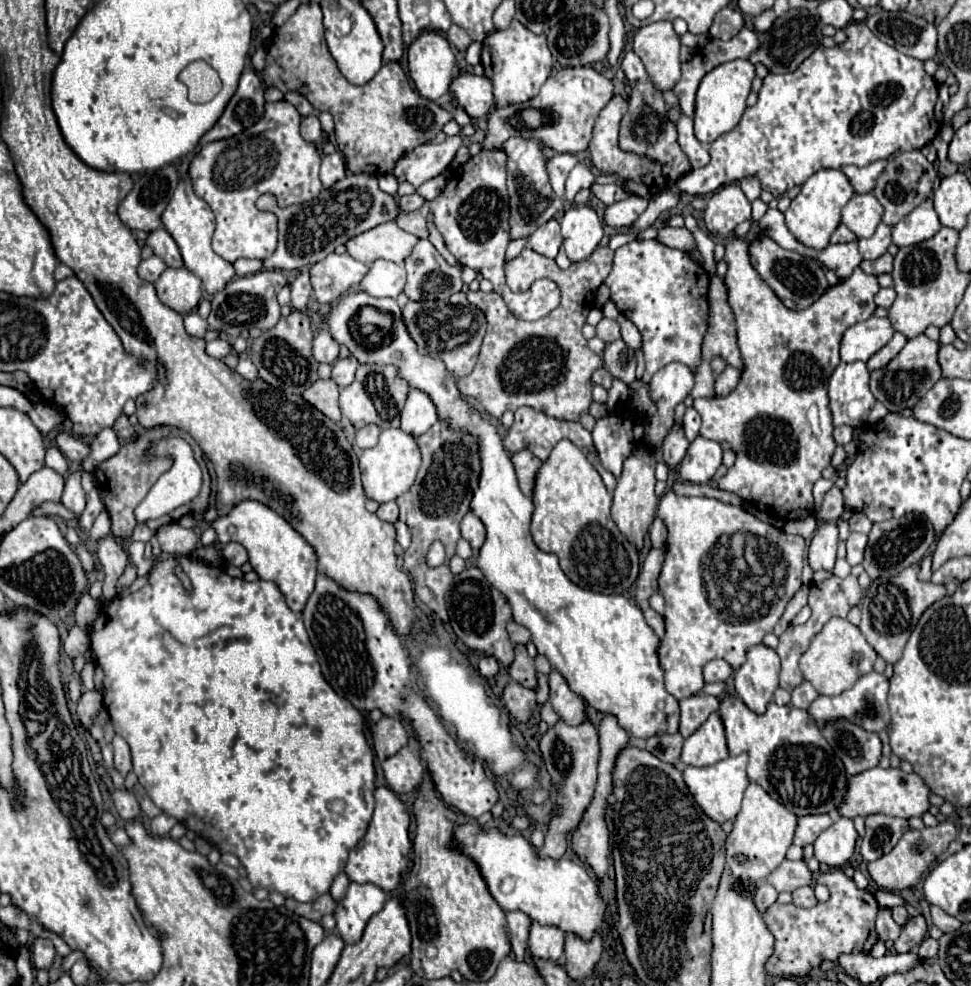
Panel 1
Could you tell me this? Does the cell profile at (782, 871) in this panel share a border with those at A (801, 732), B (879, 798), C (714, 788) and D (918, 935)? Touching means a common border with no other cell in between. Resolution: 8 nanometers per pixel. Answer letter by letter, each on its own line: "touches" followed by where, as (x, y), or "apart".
A: apart
B: apart
C: apart
D: apart

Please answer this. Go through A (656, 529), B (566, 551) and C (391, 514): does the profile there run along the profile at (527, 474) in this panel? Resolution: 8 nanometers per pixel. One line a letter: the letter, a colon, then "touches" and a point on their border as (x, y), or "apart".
A: apart
B: touches (535, 478)
C: apart

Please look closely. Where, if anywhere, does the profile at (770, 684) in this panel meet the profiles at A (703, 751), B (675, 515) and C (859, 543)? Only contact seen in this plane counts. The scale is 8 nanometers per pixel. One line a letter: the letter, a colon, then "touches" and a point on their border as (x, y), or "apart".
A: apart
B: touches (746, 656)
C: apart

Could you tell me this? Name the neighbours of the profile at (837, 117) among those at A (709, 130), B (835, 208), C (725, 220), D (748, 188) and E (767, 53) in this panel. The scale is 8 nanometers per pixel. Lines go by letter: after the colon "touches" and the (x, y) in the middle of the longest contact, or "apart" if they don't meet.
A: touches (729, 130)
B: touches (831, 168)
C: touches (721, 186)
D: touches (755, 177)
E: touches (798, 65)

